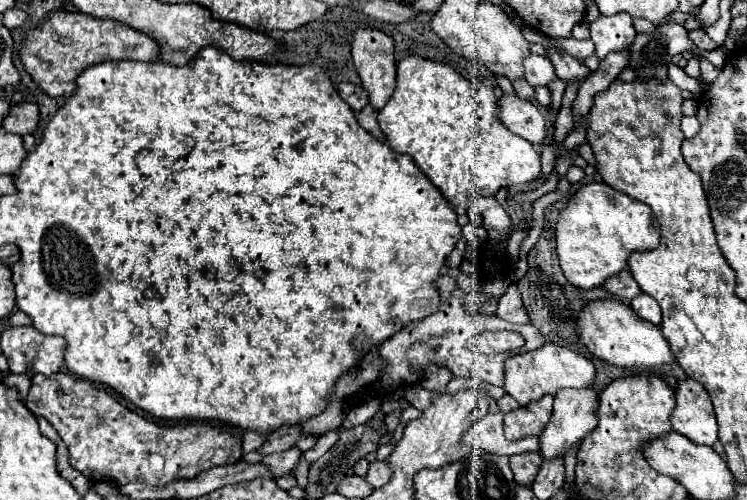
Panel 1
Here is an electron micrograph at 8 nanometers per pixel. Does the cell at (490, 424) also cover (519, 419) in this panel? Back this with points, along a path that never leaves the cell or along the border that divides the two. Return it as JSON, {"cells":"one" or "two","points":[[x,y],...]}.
{"cells":"two","points":[[504,414],[503,433],[506,437],[506,440],[518,442],[519,440],[527,437],[539,437]]}

